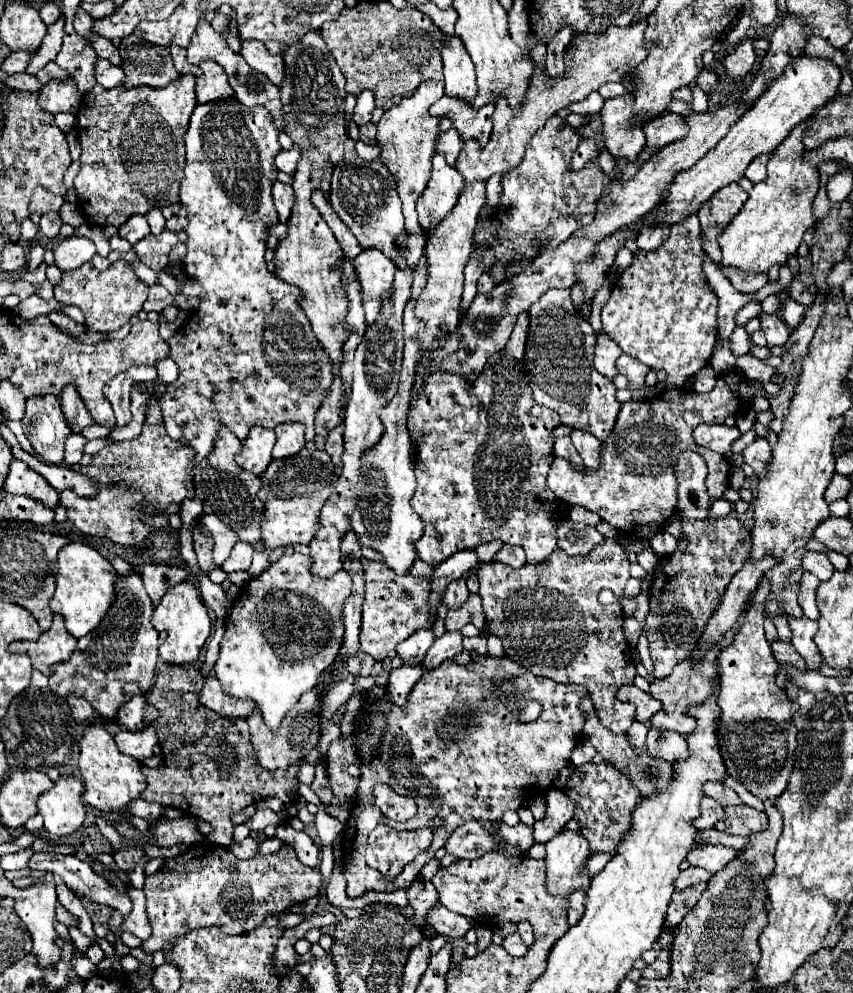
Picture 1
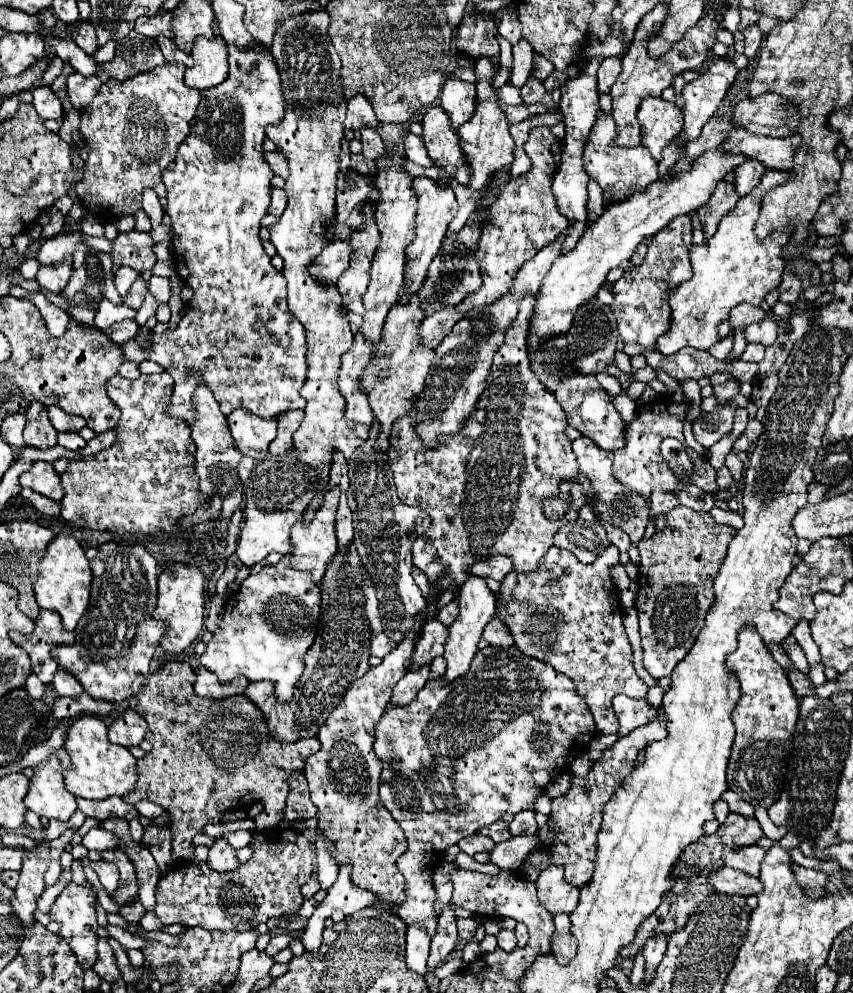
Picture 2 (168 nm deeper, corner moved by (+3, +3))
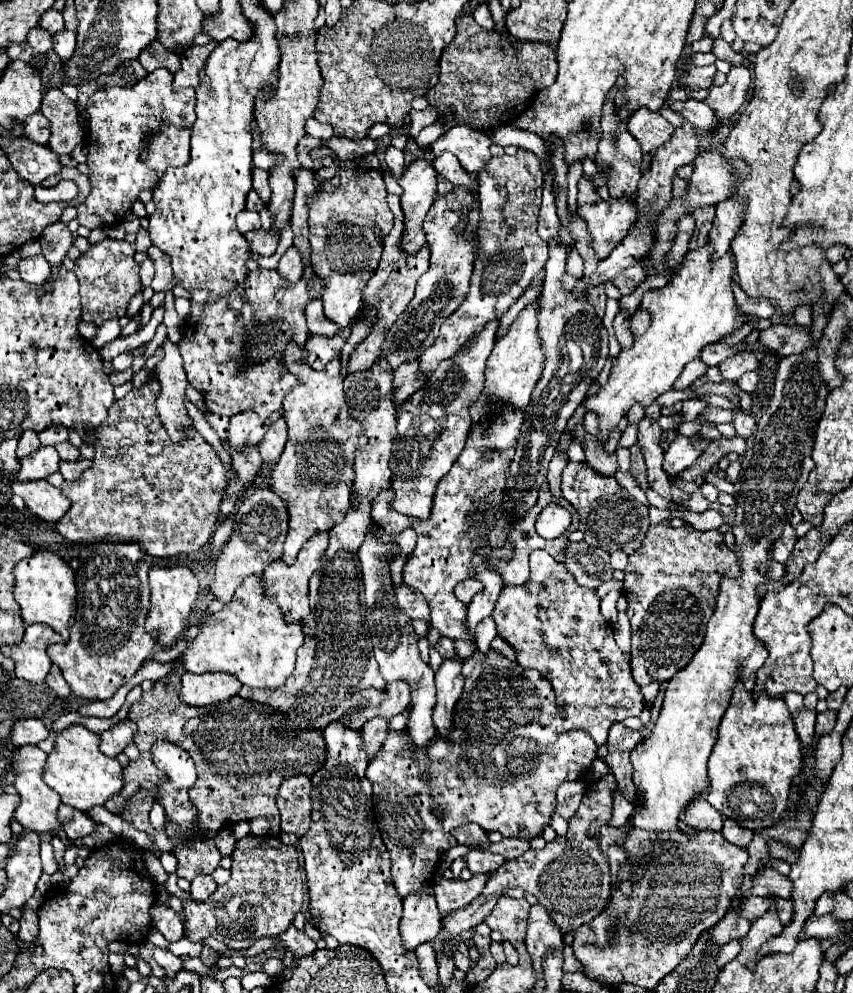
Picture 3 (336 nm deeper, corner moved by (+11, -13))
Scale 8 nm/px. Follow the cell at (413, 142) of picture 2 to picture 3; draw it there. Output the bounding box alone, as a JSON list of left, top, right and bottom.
[385,146,405,178]

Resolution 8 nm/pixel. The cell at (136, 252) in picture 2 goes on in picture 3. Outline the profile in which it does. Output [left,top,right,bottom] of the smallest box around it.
[75,238,141,326]

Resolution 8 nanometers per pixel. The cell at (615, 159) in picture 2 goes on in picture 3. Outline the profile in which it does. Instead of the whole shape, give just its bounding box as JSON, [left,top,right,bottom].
[577,176,637,260]

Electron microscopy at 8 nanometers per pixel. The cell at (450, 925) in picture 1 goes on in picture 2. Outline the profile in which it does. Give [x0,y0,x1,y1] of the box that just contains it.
[457,918,479,942]

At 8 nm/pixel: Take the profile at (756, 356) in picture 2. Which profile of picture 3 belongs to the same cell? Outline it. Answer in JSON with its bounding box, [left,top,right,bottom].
[739,372,759,394]

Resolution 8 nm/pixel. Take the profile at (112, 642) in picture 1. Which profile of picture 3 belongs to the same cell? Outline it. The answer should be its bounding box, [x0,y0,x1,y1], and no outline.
[49,542,155,700]

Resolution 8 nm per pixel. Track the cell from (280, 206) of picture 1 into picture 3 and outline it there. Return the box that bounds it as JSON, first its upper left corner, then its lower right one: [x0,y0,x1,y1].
[237,210,261,232]

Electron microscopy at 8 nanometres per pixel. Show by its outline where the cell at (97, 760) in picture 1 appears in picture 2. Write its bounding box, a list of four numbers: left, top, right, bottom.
[63,714,137,800]

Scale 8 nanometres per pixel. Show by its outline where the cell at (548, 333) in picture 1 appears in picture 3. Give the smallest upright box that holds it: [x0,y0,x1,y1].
[575,426,617,476]

